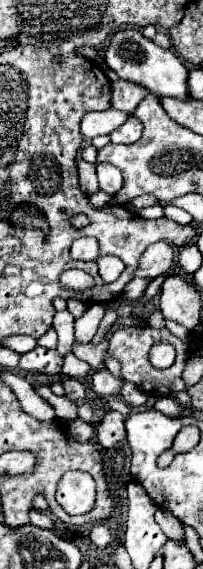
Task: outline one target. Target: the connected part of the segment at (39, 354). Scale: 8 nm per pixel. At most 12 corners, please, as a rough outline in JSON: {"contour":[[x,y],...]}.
{"contour":[[36,346],[20,356],[22,370],[56,376],[62,358],[54,350]]}

